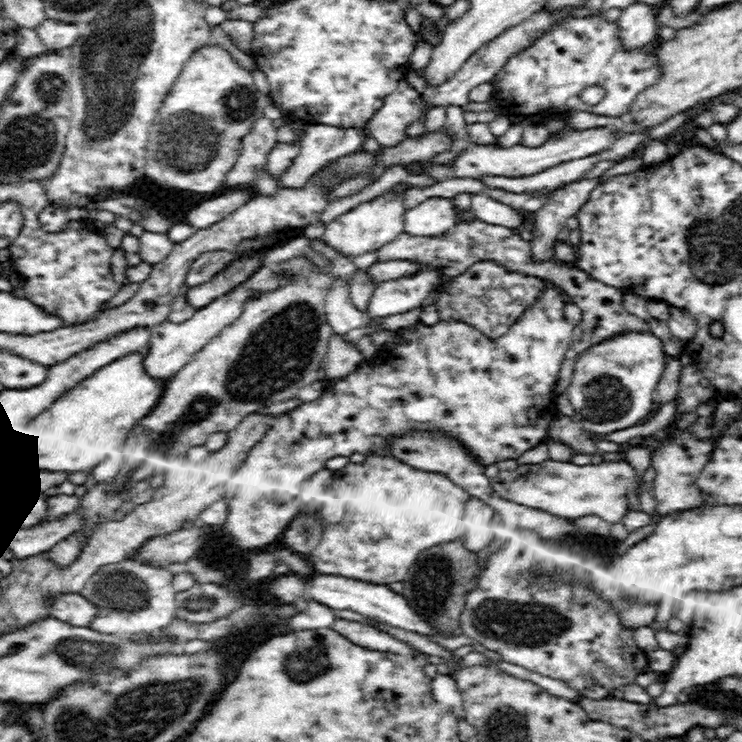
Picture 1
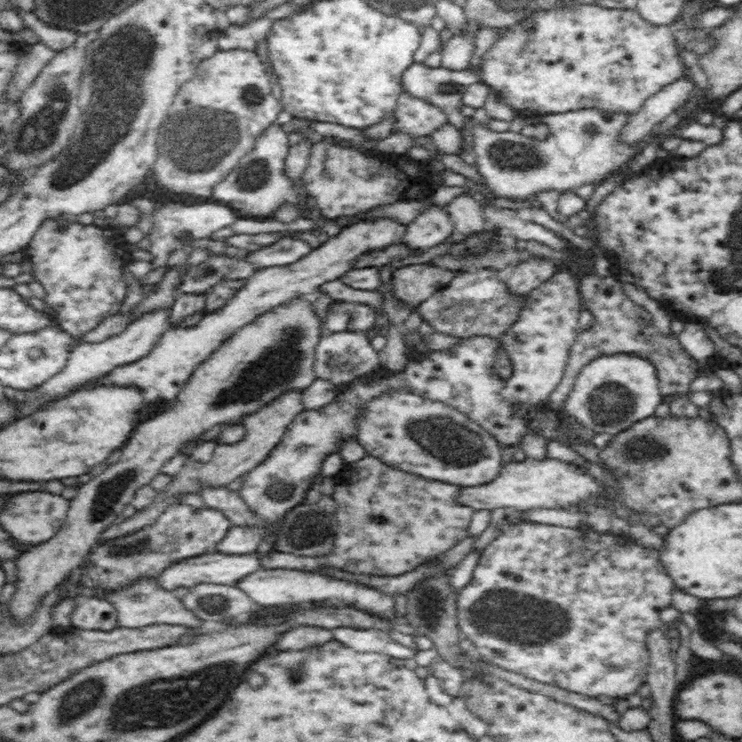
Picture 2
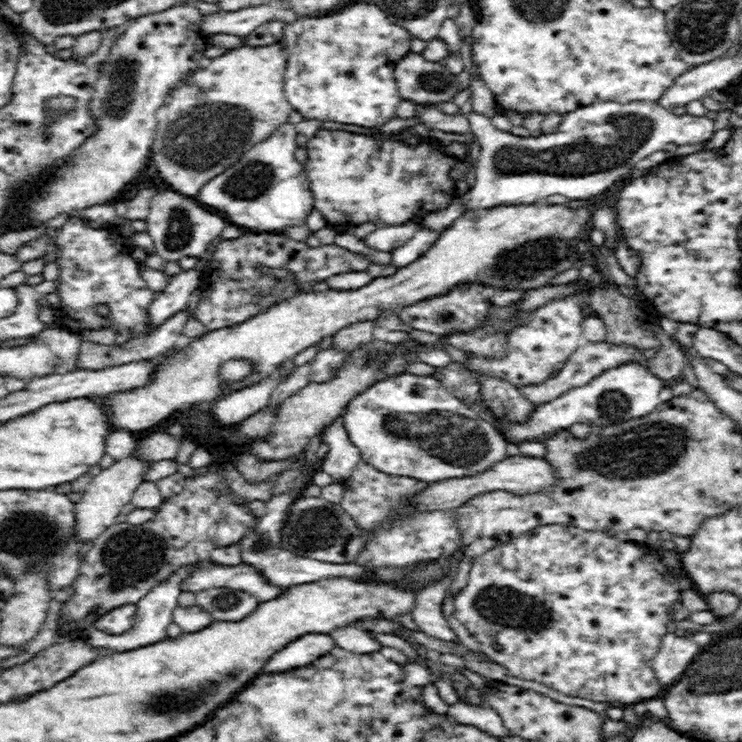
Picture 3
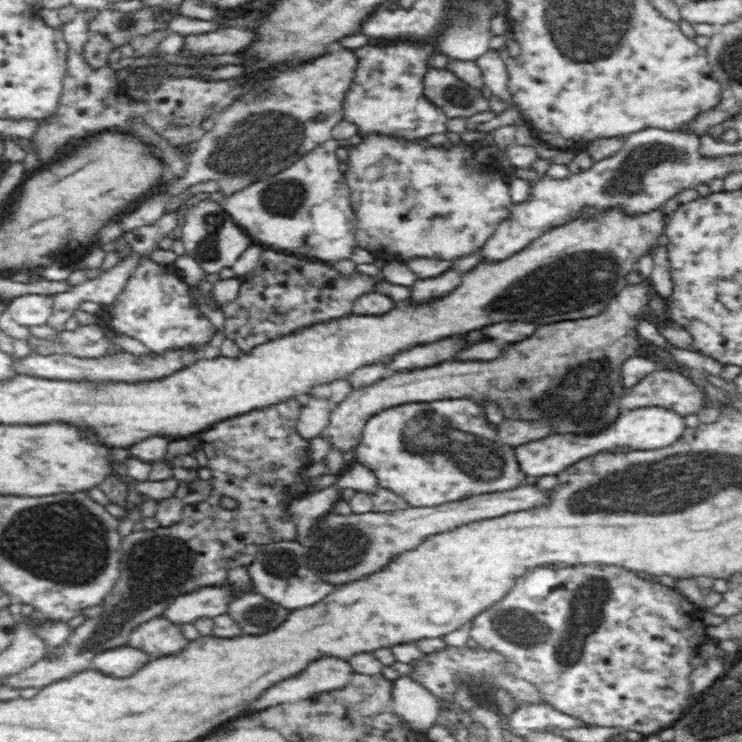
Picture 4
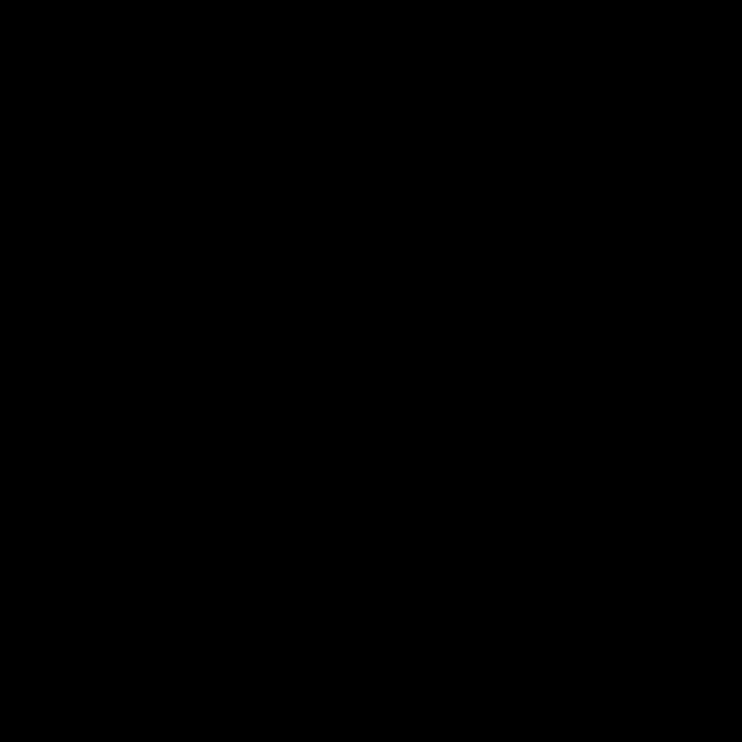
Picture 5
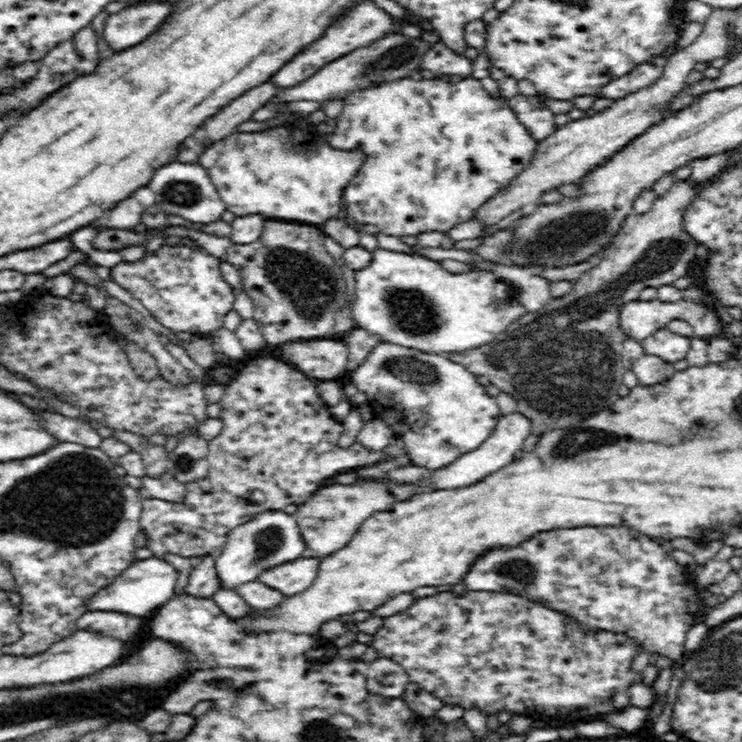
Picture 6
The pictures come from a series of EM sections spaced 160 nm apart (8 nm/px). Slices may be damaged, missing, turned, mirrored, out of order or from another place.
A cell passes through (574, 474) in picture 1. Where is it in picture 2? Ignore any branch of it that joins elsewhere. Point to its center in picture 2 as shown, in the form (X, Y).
(530, 484)

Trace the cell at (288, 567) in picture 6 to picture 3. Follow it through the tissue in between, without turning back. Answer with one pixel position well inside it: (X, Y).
(224, 604)

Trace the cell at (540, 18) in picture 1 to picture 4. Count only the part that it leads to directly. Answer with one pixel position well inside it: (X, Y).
(458, 100)

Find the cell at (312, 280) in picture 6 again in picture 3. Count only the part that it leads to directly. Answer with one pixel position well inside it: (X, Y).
(229, 290)

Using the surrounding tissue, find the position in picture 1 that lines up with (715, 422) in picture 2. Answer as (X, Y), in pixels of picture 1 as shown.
(711, 421)

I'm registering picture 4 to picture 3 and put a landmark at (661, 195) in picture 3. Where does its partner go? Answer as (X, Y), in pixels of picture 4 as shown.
(697, 230)

